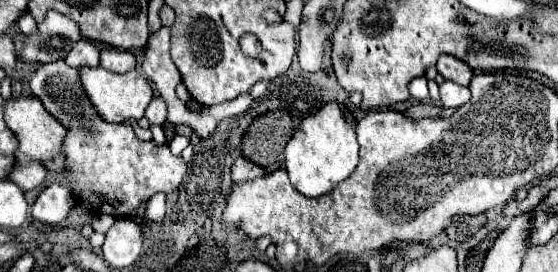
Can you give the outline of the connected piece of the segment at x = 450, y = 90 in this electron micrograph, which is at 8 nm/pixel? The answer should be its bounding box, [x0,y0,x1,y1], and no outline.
[440,80,470,108]

